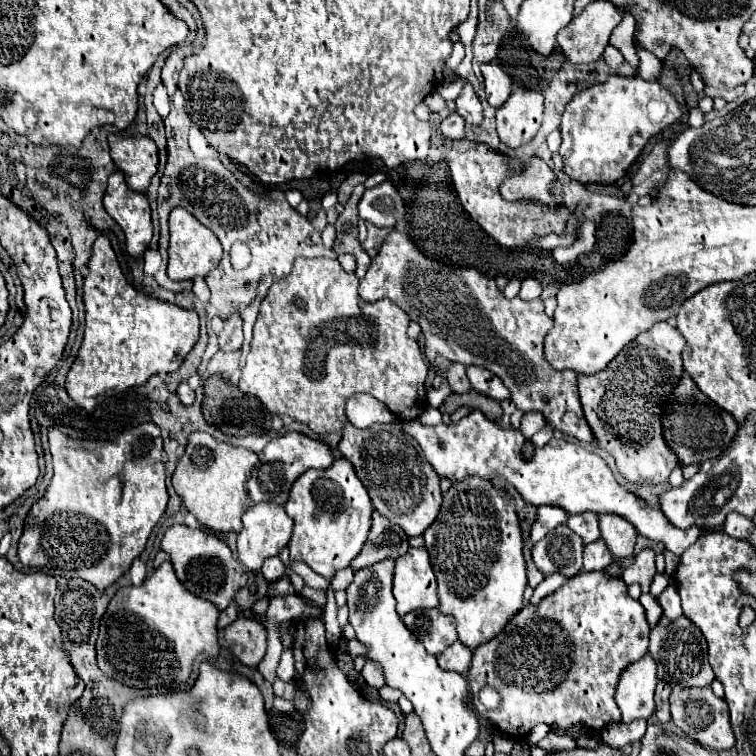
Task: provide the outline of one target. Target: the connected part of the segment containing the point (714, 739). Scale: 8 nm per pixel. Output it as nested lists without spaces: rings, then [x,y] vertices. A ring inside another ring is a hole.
[[[676,687],[670,693],[670,713],[672,721],[692,739],[706,745],[714,751],[724,751],[734,747],[734,733],[730,729],[728,705],[724,699],[718,699],[710,687]]]

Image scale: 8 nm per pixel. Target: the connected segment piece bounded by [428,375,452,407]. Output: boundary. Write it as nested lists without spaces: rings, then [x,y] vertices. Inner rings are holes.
[[[440,375],[440,379],[442,379],[442,383],[440,383],[440,387],[438,389],[432,389],[432,391],[428,391],[428,403],[432,405],[432,407],[440,407],[442,403],[444,403],[444,399],[452,393],[452,389],[450,389],[450,385],[446,383],[446,379]]]

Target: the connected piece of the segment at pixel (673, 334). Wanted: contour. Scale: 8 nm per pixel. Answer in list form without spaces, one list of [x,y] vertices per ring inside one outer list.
[[[662,321],[626,345],[606,371],[578,375],[580,403],[596,443],[616,459],[620,473],[632,483],[666,483],[678,465],[676,455],[662,439],[660,417],[670,391],[682,377],[684,345],[676,327]]]

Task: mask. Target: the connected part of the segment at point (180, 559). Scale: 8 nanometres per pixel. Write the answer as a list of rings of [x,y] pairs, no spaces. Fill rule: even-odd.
[[[172,525],[166,529],[160,547],[170,555],[180,583],[196,597],[202,597],[214,603],[220,611],[224,611],[228,603],[234,599],[236,591],[248,583],[246,569],[232,557],[232,551],[228,549],[228,545],[204,529]]]

